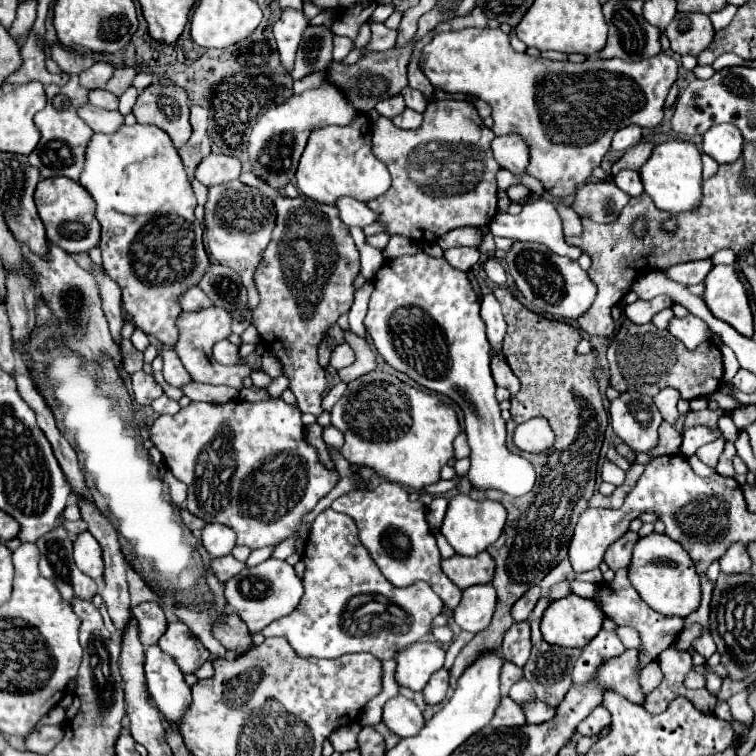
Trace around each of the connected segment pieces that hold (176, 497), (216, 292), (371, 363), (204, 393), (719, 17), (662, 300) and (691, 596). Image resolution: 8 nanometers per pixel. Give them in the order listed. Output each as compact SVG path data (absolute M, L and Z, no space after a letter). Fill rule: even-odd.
M161 466L161 478L169 484L169 492L171 492L171 500L177 504L177 506L181 506L183 502L185 502L185 496L187 496L187 486L183 484L183 482L179 482L179 480L175 480L175 476L171 476L171 472L165 468L165 466Z
M213 264L199 282L199 288L207 292L215 306L225 308L233 318L233 332L243 334L253 322L253 310L247 306L247 288L243 286L239 274L223 264Z
M343 330L343 334L345 334L345 342L355 350L357 360L349 368L339 370L339 378L341 378L341 382L351 382L351 380L361 378L363 374L375 370L377 368L377 360L375 360L375 354L373 354L373 350L371 350L367 340L359 338L353 330Z
M191 382L183 388L185 396L191 398L191 402L211 402L211 404L223 404L239 398L239 390L231 386L213 386L213 384L199 384Z
M727 4L727 6L725 6L725 10L711 14L709 18L711 18L711 22L713 22L713 28L715 28L717 32L719 32L719 30L723 30L723 28L727 28L727 24L729 24L729 22L731 22L731 18L735 16L735 12L737 12L737 8L735 8L733 4Z
M657 296L653 300L637 300L627 306L625 316L635 324L647 324L651 322L653 314L657 314L663 308L671 308L671 306L673 306L673 300L669 296Z
M651 532L637 540L633 548L633 558L629 564L629 582L639 592L639 596L663 616L685 618L697 610L701 602L701 584L699 574L695 572L693 560L683 550L683 546L671 540L667 534Z

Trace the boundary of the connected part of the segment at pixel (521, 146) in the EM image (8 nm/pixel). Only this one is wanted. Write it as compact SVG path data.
M505 134L491 142L495 160L513 174L525 174L529 164L529 146L517 134Z

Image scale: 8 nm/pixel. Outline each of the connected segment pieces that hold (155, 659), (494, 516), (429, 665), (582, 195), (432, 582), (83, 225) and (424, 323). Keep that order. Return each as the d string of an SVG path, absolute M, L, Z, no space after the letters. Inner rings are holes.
M149 646L145 650L145 678L149 696L163 722L181 728L181 720L191 706L191 688L185 684L171 656L163 654L159 646Z
M457 494L449 500L449 508L443 518L441 534L447 538L447 542L453 546L457 554L475 556L483 552L487 546L491 546L501 536L505 520L507 520L507 512L503 504L495 500L473 500L467 494Z
M417 642L397 656L395 680L399 686L421 692L433 672L443 668L445 652L435 642Z
M589 182L577 190L573 208L579 216L591 220L615 220L629 198L631 196L619 190L613 182Z
M381 482L375 490L354 490L334 500L331 508L351 516L357 522L361 542L367 546L371 558L393 586L403 588L423 580L443 600L441 614L447 616L447 620L453 616L453 608L461 600L461 590L441 572L441 554L425 520L425 506L423 502L409 500L409 490L405 486L395 482Z
M45 178L37 184L35 204L45 224L47 238L65 252L69 254L87 252L91 246L99 242L99 222L95 220L95 202L91 202L91 196L79 182L67 178Z
M417 252L413 256L387 260L377 272L373 286L375 290L369 300L365 328L387 364L399 372L405 372L417 384L439 394L447 394L461 406L465 414L465 432L471 446L471 468L467 474L471 484L477 488L495 488L517 498L531 492L535 486L533 464L519 454L509 454L505 448L505 420L501 418L499 402L495 398L495 382L489 368L489 342L485 336L485 324L479 316L481 302L469 282L469 276L453 268L445 258L433 258L425 252Z

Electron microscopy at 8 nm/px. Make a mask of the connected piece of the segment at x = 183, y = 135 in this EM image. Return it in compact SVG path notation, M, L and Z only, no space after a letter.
M167 80L153 84L139 94L133 106L133 116L139 124L151 124L165 130L175 148L187 144L191 136L187 94L183 88Z

